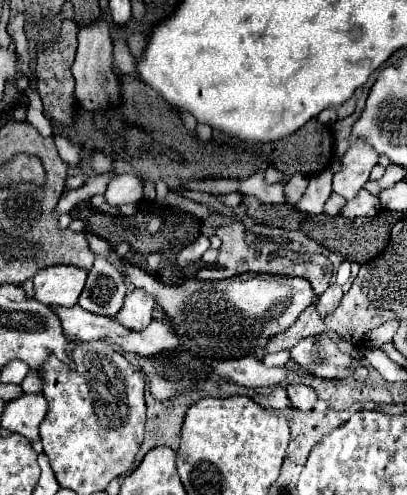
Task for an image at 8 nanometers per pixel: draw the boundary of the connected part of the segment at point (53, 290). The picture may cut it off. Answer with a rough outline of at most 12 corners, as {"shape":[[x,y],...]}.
{"shape":[[55,265],[33,277],[35,299],[73,307],[87,271]]}

